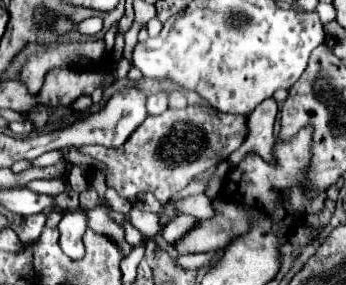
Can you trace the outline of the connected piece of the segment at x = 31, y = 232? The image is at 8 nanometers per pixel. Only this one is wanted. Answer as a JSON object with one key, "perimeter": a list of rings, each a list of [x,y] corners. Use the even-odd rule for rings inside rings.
{"perimeter":[[[36,214],[36,216],[28,216],[28,220],[20,226],[16,226],[16,234],[20,236],[20,240],[26,244],[26,246],[32,246],[40,234],[42,234],[42,226],[46,222],[46,216],[44,214]]]}

